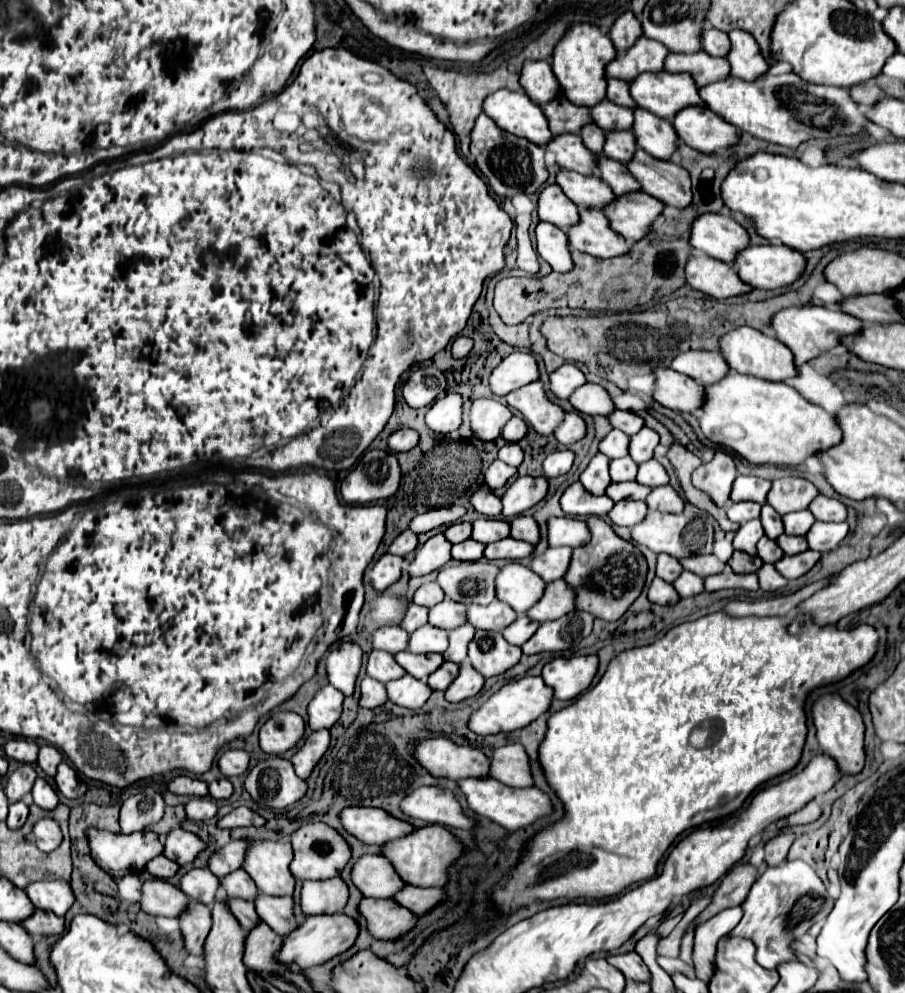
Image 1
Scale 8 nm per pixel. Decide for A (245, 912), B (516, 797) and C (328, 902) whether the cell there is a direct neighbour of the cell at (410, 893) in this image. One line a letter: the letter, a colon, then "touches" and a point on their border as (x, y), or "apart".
A: apart
B: apart
C: apart

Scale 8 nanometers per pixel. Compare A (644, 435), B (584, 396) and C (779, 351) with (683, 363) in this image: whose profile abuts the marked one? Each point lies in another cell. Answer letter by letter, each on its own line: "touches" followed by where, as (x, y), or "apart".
A: apart
B: apart
C: touches (725, 360)

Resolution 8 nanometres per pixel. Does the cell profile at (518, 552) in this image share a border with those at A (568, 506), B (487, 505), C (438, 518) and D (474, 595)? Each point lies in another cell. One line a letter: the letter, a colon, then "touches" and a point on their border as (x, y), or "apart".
A: apart
B: apart
C: apart
D: touches (491, 560)

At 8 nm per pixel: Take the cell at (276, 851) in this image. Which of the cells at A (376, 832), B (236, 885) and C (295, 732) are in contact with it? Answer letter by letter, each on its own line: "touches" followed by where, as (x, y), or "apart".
A: apart
B: touches (252, 879)
C: apart

